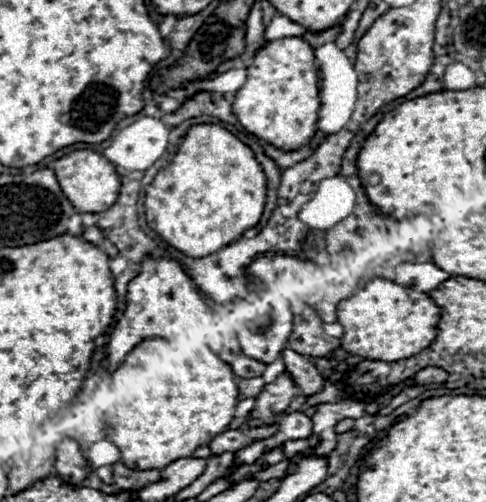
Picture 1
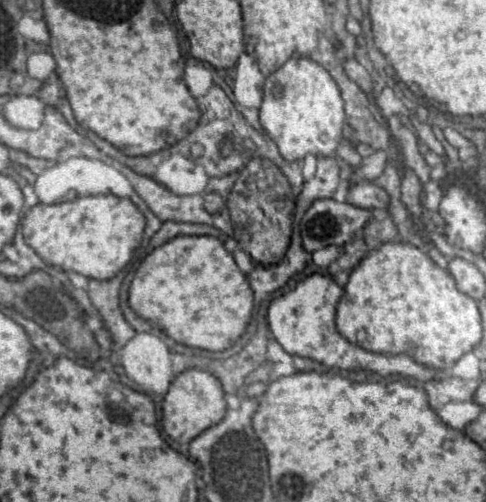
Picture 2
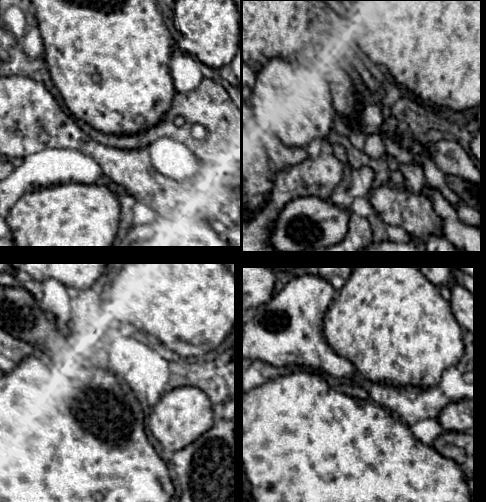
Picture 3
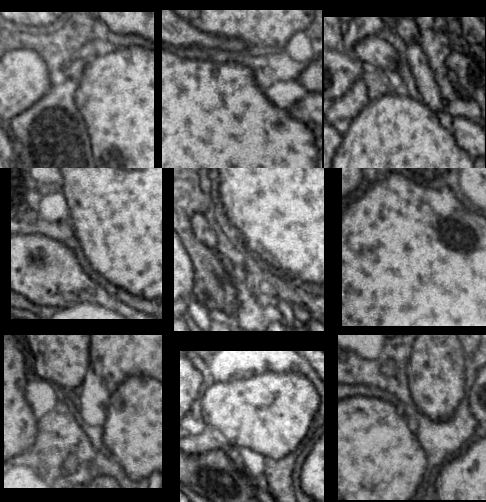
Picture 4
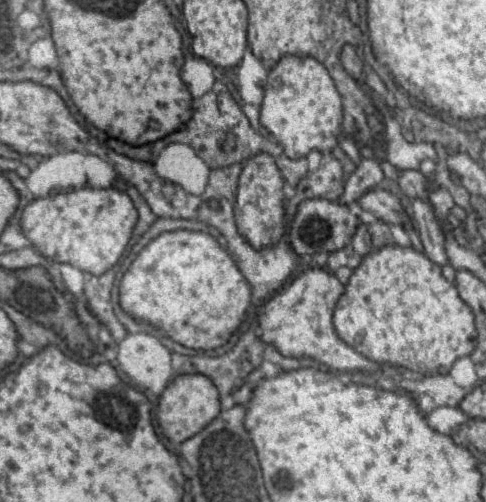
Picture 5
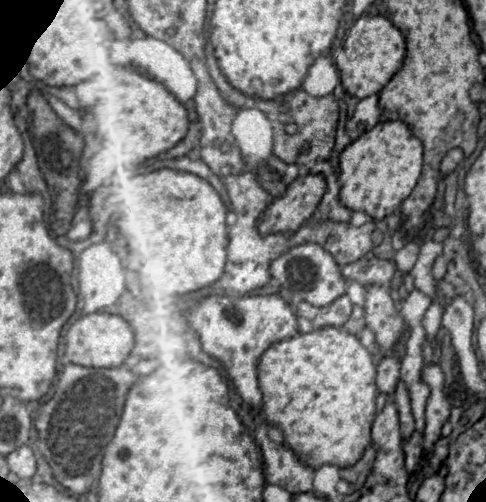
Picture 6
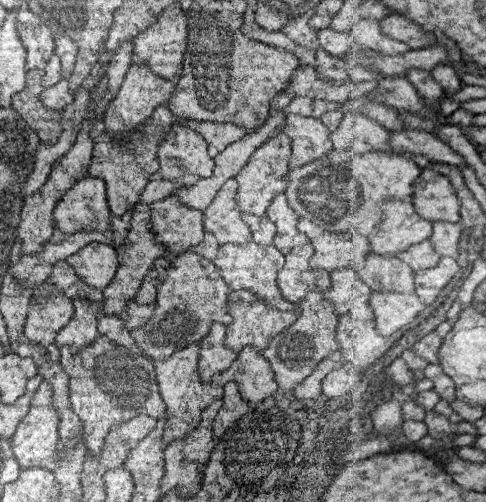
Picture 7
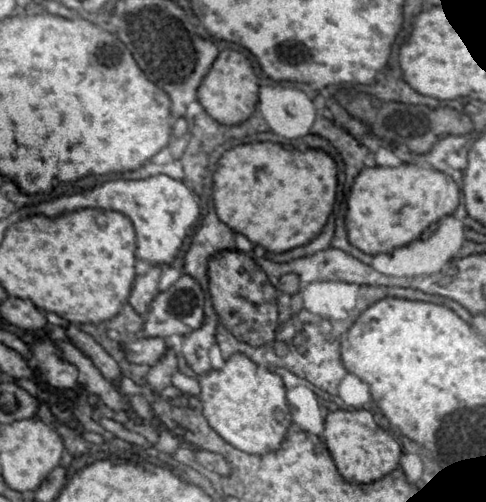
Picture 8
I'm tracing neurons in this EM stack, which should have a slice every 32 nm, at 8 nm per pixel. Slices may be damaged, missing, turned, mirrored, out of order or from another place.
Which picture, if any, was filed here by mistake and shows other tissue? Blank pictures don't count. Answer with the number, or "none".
7

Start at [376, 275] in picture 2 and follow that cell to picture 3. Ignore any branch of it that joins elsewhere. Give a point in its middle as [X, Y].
[389, 321]

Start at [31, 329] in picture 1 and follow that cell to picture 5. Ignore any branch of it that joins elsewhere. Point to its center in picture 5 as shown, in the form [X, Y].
[358, 468]

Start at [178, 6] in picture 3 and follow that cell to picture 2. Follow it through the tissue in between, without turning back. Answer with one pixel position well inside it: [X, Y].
[211, 19]

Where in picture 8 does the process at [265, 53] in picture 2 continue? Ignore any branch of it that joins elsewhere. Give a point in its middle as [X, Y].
[299, 486]

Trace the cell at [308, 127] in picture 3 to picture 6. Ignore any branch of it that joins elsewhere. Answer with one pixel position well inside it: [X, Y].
[379, 172]

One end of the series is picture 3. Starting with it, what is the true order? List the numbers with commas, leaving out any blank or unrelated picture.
3, 6, 1, 5, 4, 8, 2

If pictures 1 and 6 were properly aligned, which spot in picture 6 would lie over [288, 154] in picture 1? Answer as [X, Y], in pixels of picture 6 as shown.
[188, 143]

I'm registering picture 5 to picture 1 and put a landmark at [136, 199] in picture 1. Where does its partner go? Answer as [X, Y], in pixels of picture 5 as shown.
[200, 357]

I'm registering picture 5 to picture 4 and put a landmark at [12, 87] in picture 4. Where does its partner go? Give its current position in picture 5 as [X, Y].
[183, 410]

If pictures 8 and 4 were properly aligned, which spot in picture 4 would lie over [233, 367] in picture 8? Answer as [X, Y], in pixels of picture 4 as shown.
[142, 470]

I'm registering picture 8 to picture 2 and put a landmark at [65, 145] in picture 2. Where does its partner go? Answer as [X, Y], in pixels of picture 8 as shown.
[448, 278]

